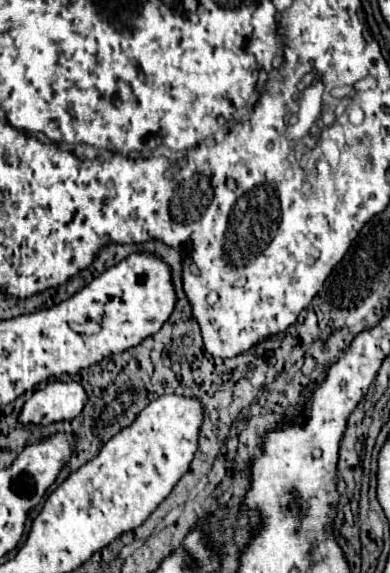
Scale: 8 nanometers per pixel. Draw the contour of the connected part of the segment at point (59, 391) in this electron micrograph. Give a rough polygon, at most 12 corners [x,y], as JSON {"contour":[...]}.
{"contour":[[51,381],[25,403],[19,421],[75,419],[87,403],[77,381]]}

